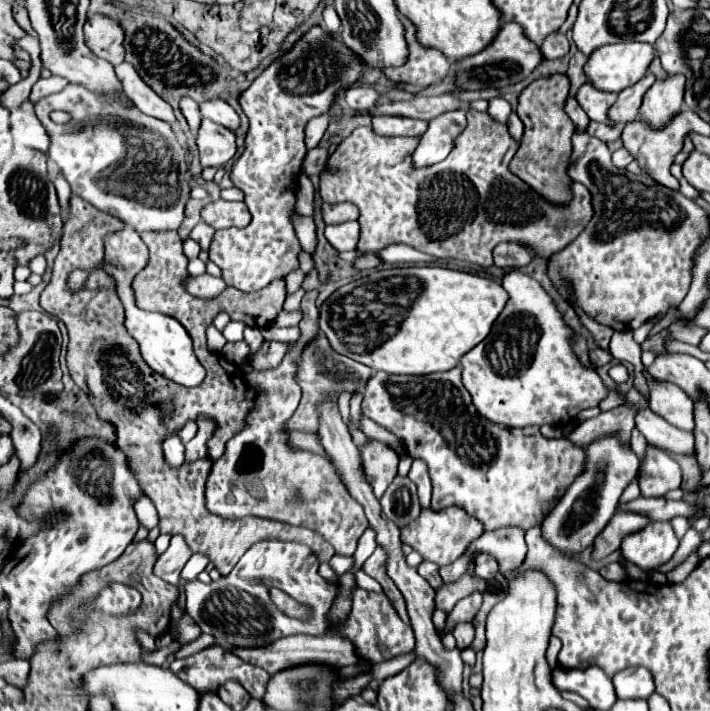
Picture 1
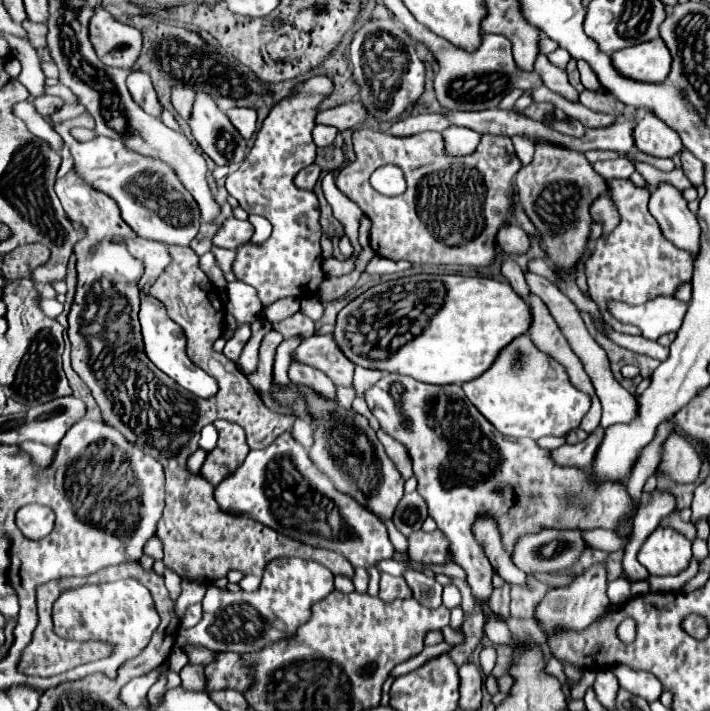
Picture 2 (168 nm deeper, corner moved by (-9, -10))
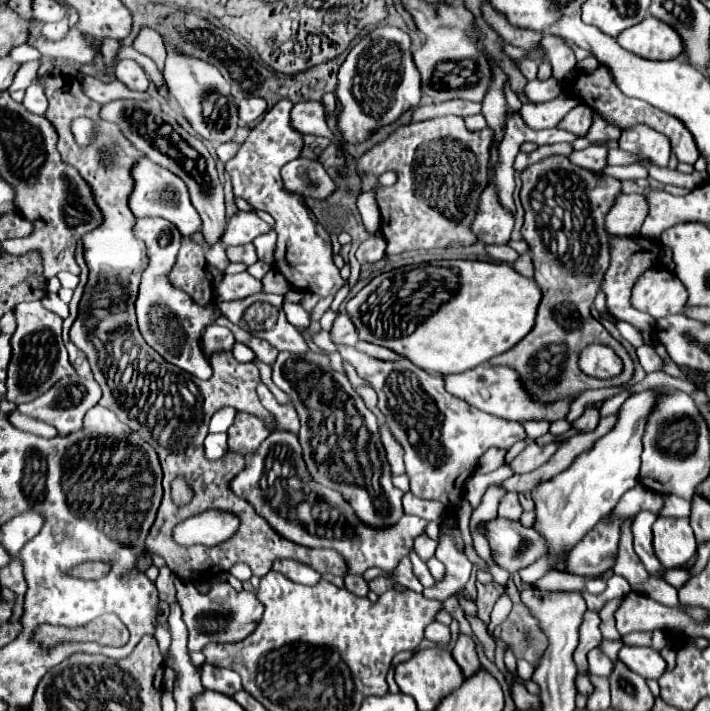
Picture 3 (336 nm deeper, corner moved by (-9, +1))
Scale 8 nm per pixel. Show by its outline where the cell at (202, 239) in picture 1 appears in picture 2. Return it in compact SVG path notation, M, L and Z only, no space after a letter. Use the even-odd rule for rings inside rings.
M213 248L211 250L217 258L217 264L221 266L223 272L231 272L233 270L233 262L235 262L235 250L223 250L223 248Z

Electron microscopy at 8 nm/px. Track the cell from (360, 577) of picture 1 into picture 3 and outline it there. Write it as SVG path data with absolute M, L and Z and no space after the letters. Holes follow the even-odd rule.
M347 575L345 577L345 587L353 591L355 595L367 595L367 581L363 575Z

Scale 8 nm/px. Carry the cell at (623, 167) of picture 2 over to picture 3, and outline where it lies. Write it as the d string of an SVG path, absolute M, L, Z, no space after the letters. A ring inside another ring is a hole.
M587 147L583 151L575 151L569 155L569 159L583 167L583 169L591 169L591 171L603 171L607 167L607 149L605 147Z

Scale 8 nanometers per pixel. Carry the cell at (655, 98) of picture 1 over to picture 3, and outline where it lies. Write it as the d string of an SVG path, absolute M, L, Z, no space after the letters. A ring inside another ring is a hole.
M635 125L625 129L625 133L621 133L619 143L621 143L621 149L639 153L641 157L649 157L653 163L667 167L671 145L663 133L657 133L647 125Z

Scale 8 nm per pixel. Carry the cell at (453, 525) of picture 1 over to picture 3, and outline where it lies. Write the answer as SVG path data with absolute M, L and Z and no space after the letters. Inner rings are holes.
M425 533L421 535L421 537L417 537L417 541L415 541L415 551L417 551L417 555L423 559L423 561L427 561L429 557L433 557L433 553L435 553L435 547L437 547L437 541L433 541L433 539L429 539Z

